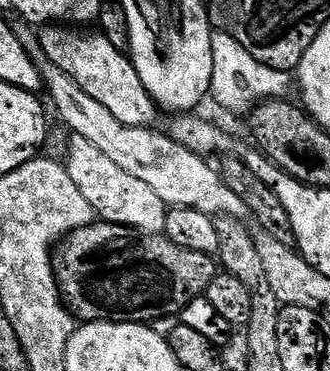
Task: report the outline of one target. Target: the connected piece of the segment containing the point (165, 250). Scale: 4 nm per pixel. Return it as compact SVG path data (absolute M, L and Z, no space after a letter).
M101 219L95 225L83 223L78 229L73 229L71 233L66 234L57 246L56 252L53 254L54 271L58 275L58 288L62 291L62 296L69 308L73 310L79 318L82 319L102 319L107 315L142 315L138 313L162 313L167 309L168 312L177 314L192 299L203 296L209 284L220 272L220 266L214 262L215 258L209 253L201 253L200 251L186 249L175 241L171 241L165 235L154 236L141 232L137 229L131 229L128 225L119 225L109 219Z

